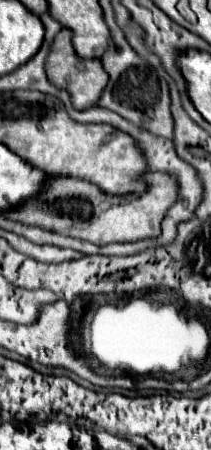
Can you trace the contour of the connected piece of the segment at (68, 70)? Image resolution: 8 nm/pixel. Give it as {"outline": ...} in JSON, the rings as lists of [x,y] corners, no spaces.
{"outline":[[[62,29],[56,35],[56,41],[54,41],[48,61],[46,61],[46,73],[50,75],[50,79],[54,79],[54,83],[58,83],[58,87],[66,87],[66,91],[70,91],[76,109],[96,107],[96,103],[102,97],[102,91],[108,83],[108,73],[104,71],[100,59],[82,59],[76,55],[70,29]]]}

